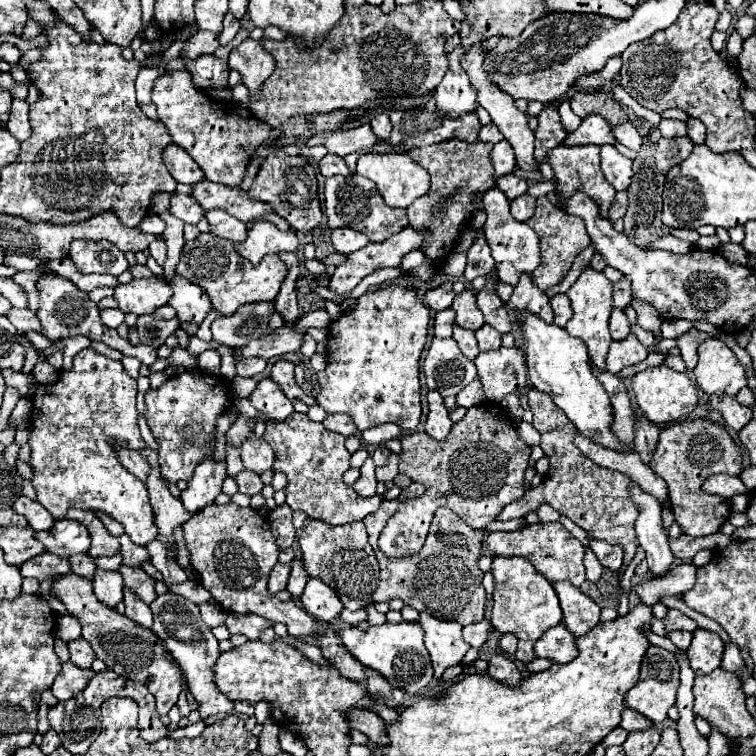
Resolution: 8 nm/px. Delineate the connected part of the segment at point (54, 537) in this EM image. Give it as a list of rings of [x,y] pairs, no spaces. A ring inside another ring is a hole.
[[[69,519],[57,521],[49,531],[37,531],[35,539],[45,545],[45,551],[65,559],[75,553],[85,553],[91,545],[89,531],[85,529],[85,525]]]

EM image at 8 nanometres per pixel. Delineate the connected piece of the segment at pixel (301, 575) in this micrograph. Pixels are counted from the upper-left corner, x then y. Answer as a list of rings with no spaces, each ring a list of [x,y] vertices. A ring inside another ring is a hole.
[[[297,557],[293,559],[293,565],[291,565],[291,577],[289,577],[289,583],[287,583],[287,591],[293,595],[293,597],[299,597],[303,593],[303,587],[307,583],[309,575],[303,567],[303,557]]]

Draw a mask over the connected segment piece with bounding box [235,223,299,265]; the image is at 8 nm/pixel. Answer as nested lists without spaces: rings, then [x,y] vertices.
[[[257,223],[249,229],[249,235],[243,243],[235,245],[235,251],[257,265],[269,253],[295,251],[299,247],[295,231],[283,233],[273,223]]]

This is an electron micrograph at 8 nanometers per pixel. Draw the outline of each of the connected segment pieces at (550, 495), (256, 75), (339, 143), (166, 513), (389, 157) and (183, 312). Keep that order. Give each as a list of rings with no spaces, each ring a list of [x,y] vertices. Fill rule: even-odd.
[[[529,389],[527,397],[529,397],[529,409],[535,415],[533,427],[541,433],[541,447],[545,451],[545,457],[549,459],[549,471],[539,487],[527,489],[523,499],[509,503],[499,513],[499,521],[519,519],[519,515],[526,517],[529,513],[536,512],[543,501],[547,501],[555,511],[569,517],[579,527],[587,529],[595,539],[607,541],[611,545],[621,545],[623,551],[627,553],[627,565],[629,565],[637,549],[637,535],[633,527],[637,519],[637,507],[627,497],[627,487],[629,487],[627,477],[623,477],[619,471],[593,463],[585,453],[577,449],[573,439],[579,435],[579,431],[575,431],[575,425],[571,425],[567,415],[563,415],[559,407],[555,407],[549,395],[537,389]]]
[[[245,39],[229,55],[229,69],[237,69],[243,75],[243,83],[251,95],[259,95],[263,81],[273,73],[275,59],[263,49],[261,43]]]
[[[369,123],[357,127],[357,129],[347,129],[347,131],[325,131],[325,133],[317,133],[313,137],[307,139],[305,147],[313,147],[313,145],[323,145],[329,153],[335,155],[349,155],[355,151],[369,151],[369,147],[373,147],[379,139],[375,137],[375,133],[371,131]]]
[[[147,447],[141,451],[143,457],[147,457],[147,461],[151,463],[151,473],[145,481],[147,489],[149,489],[149,499],[151,499],[151,507],[155,513],[155,525],[159,529],[157,539],[167,543],[167,555],[171,561],[177,561],[179,555],[179,547],[175,543],[175,535],[173,531],[177,527],[181,527],[191,515],[185,511],[185,507],[179,503],[177,497],[173,497],[167,489],[167,485],[159,479],[159,465],[157,465],[157,453],[149,451]]]
[[[385,153],[385,155],[361,155],[359,157],[359,175],[371,179],[379,193],[383,195],[385,203],[391,207],[409,207],[417,197],[425,195],[429,189],[429,175],[427,169],[419,167],[407,153]]]
[[[177,273],[173,275],[173,281],[169,281],[169,287],[173,291],[169,305],[177,311],[177,319],[181,327],[187,333],[195,333],[201,321],[211,311],[211,299],[207,299],[207,293],[203,293],[201,287],[187,283],[187,279],[179,277]]]

